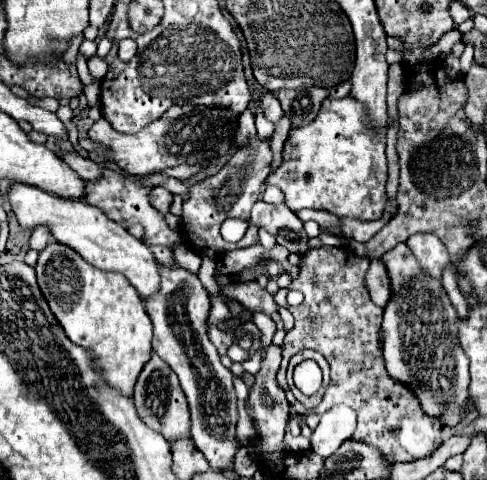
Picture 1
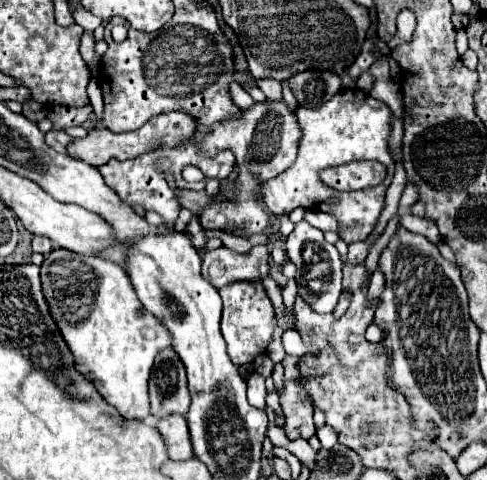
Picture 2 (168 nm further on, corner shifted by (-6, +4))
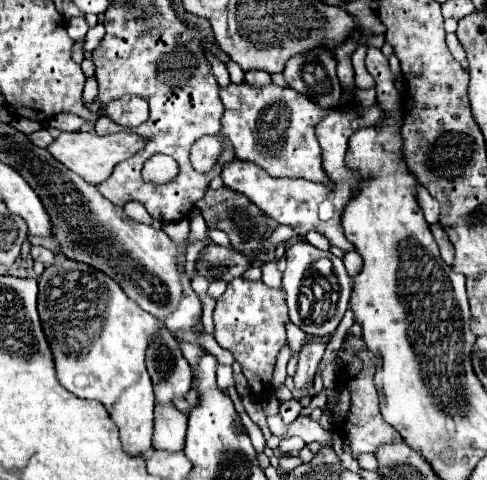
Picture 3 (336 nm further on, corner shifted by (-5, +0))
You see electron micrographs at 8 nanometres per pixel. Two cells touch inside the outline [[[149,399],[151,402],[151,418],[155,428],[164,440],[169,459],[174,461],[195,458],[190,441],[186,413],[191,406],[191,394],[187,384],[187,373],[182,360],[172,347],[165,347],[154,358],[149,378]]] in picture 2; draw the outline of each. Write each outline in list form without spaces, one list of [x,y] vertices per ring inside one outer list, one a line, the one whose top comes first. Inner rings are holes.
[[[172,347],[163,348],[154,358],[149,378],[149,399],[154,421],[171,415],[186,417],[190,409],[186,369]]]
[[[166,416],[166,419],[160,419],[153,423],[164,440],[169,459],[182,461],[195,458],[185,416]]]

